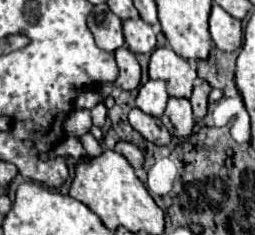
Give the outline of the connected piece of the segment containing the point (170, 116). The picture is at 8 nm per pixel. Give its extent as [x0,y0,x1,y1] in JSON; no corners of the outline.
[160,98,194,138]

